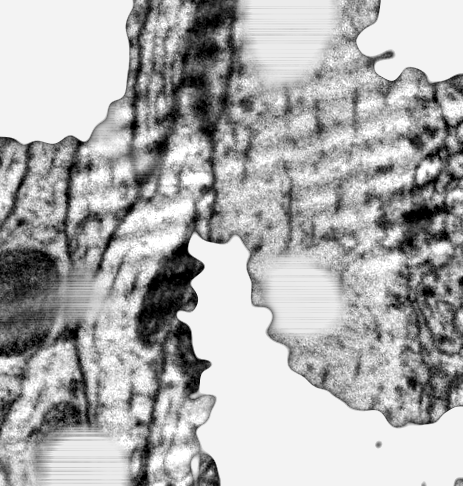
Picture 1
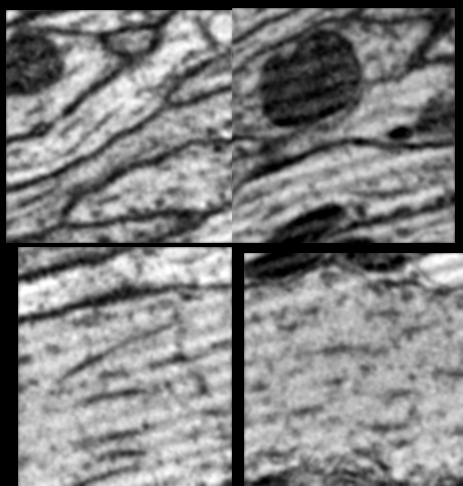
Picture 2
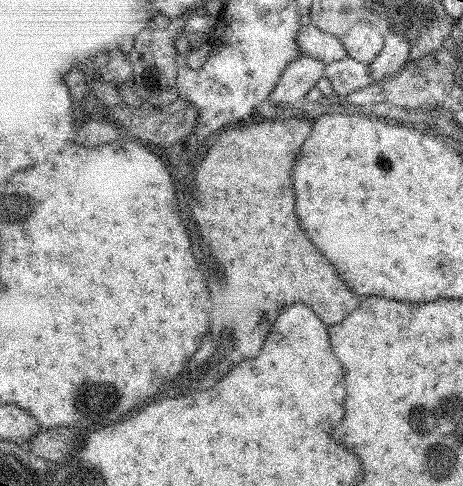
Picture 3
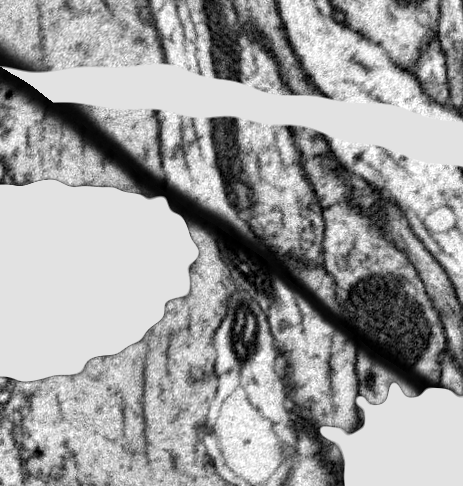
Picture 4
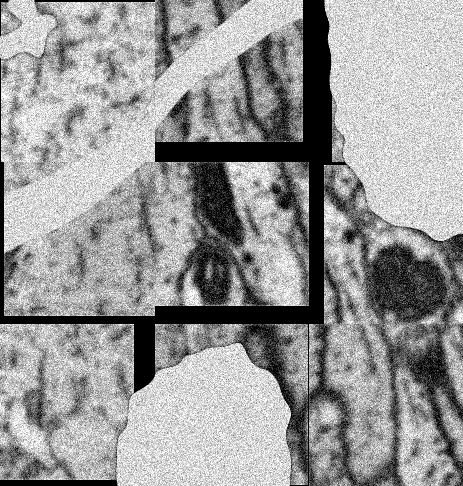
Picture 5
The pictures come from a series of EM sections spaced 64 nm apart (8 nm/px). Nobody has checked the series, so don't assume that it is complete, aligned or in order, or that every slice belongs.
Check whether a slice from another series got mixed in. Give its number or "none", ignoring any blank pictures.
3

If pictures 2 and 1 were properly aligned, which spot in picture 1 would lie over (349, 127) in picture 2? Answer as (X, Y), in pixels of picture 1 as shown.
(64, 338)

